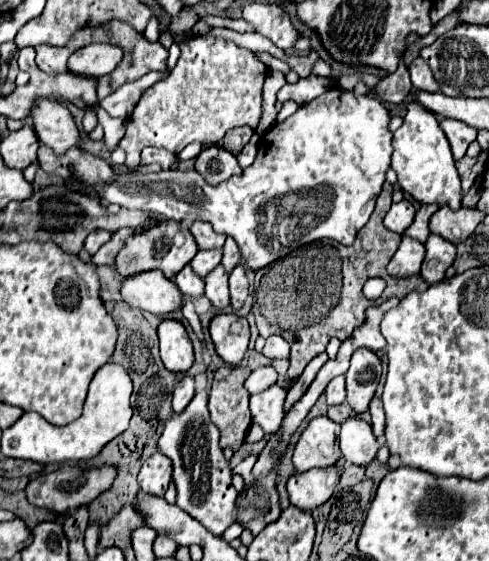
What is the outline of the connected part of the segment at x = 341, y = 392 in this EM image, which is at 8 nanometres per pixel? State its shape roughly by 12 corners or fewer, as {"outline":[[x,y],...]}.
{"outline":[[345,376],[333,378],[327,388],[327,404],[345,402]]}

